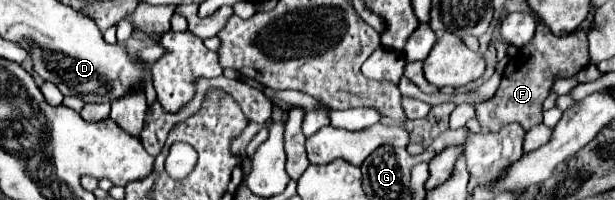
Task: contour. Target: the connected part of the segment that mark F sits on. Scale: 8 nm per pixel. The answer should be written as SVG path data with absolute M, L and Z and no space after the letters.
M539 22L531 44L519 48L517 56L513 56L507 64L501 86L495 92L495 96L491 100L485 100L483 104L475 104L479 124L489 128L491 132L497 132L511 122L521 124L525 130L541 124L541 106L547 98L549 88L553 86L553 80L569 78L589 62L587 30L589 28L577 30L567 36L553 36L551 30Z

